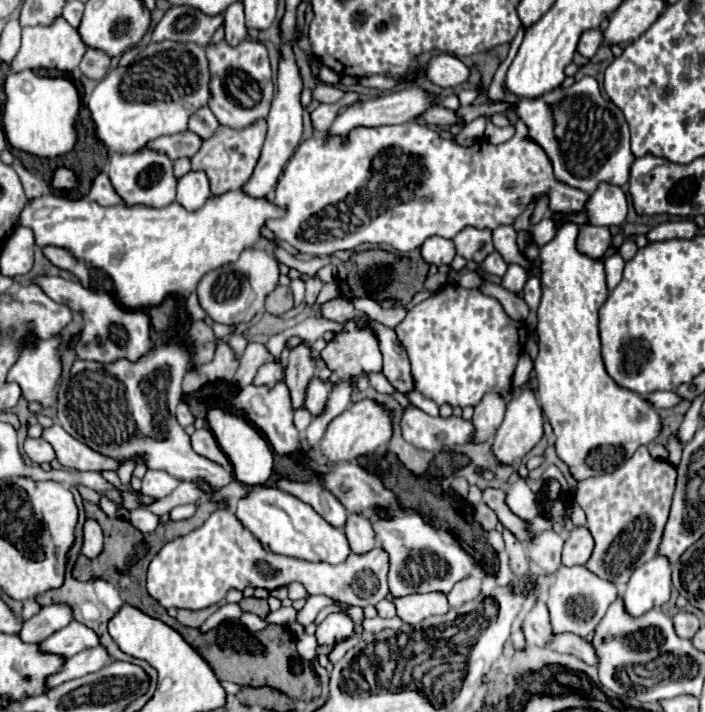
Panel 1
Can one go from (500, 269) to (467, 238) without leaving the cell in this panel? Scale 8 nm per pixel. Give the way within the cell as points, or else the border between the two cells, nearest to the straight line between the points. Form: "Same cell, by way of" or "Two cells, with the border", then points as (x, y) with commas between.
Two cells, with the border (473, 265), (483, 263), (484, 259), (487, 259), (488, 255), (491, 255), (495, 250)

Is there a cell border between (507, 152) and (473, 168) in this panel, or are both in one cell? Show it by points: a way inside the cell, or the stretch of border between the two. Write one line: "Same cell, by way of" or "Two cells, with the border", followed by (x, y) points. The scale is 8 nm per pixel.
Same cell, by way of (492, 156)

